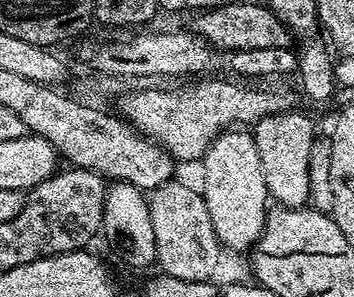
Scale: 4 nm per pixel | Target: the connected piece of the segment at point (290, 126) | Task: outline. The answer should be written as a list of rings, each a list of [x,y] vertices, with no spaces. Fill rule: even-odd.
[[[300,110],[278,112],[254,125],[257,154],[261,154],[261,170],[265,174],[268,197],[284,208],[302,208],[310,201],[309,148],[317,135],[315,124]]]

